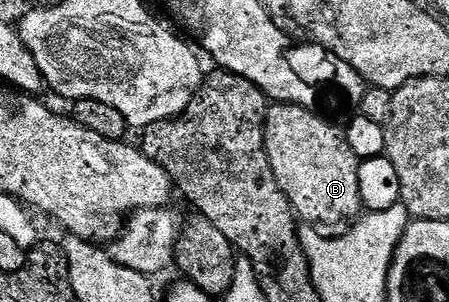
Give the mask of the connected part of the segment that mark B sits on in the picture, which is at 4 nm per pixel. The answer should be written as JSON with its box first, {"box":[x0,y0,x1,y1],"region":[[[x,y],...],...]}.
{"box":[265,103,363,225],"region":[[[274,103],[265,116],[265,149],[267,162],[271,162],[271,174],[279,182],[279,190],[287,194],[294,212],[306,225],[341,224],[344,220],[352,221],[363,212],[359,194],[359,166],[355,150],[347,142],[344,131],[333,124],[328,124],[321,116],[313,113],[312,107],[304,108],[298,104]]]}

